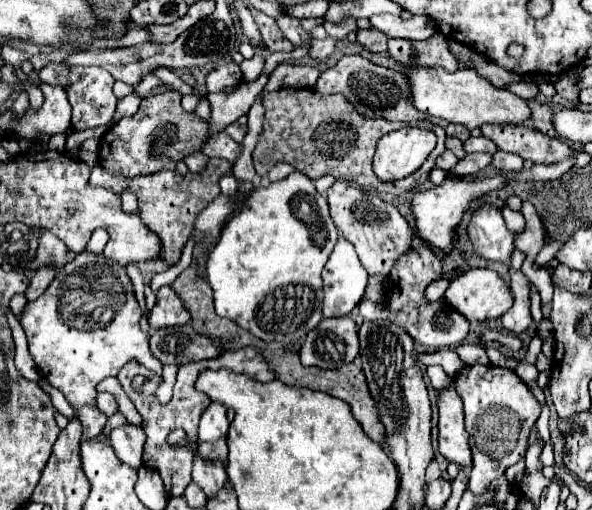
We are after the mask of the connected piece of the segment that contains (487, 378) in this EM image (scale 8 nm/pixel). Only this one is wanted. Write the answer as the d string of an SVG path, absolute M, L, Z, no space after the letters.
M465 365L453 379L455 391L463 399L465 429L473 455L469 489L483 493L487 485L499 477L507 467L515 465L527 453L527 439L535 421L539 419L541 405L529 387L515 375L515 371L495 365Z

